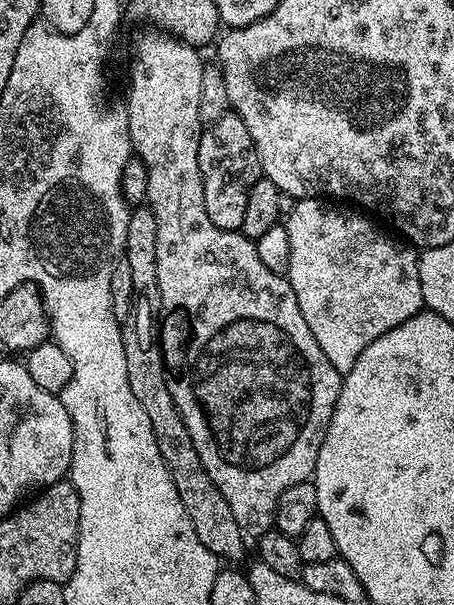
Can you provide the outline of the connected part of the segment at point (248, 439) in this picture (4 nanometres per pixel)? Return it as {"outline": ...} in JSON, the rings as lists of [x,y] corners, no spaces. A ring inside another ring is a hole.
{"outline":[[[167,31],[155,32],[156,33],[144,33],[136,41],[136,62],[132,65],[132,78],[128,81],[129,93],[126,112],[128,115],[128,130],[130,131],[135,156],[139,158],[139,160],[144,161],[146,168],[148,168],[149,185],[146,205],[147,208],[152,210],[154,219],[158,219],[158,291],[160,292],[160,311],[162,314],[158,321],[158,328],[160,330],[160,350],[164,353],[164,367],[168,370],[170,395],[174,399],[174,403],[186,423],[186,431],[190,431],[190,439],[194,439],[194,451],[198,451],[198,459],[202,459],[202,467],[206,467],[206,475],[210,475],[214,487],[218,487],[218,491],[222,491],[222,499],[226,499],[226,503],[230,503],[230,511],[234,511],[234,519],[239,523],[241,530],[248,535],[251,535],[251,533],[253,533],[253,535],[259,535],[268,532],[269,529],[275,526],[276,508],[278,507],[278,499],[282,495],[282,491],[286,491],[286,487],[294,487],[294,483],[302,483],[303,481],[309,480],[309,478],[315,474],[316,464],[318,463],[318,451],[322,447],[324,436],[328,430],[328,424],[331,423],[332,416],[334,415],[334,407],[338,403],[342,375],[334,367],[334,363],[330,363],[330,359],[326,359],[326,355],[322,353],[322,347],[318,345],[318,339],[314,337],[314,331],[310,331],[310,326],[306,324],[306,319],[302,319],[302,307],[298,307],[298,299],[290,287],[287,276],[270,271],[270,267],[266,267],[266,263],[262,263],[262,259],[258,259],[256,243],[250,240],[250,238],[245,237],[243,233],[234,229],[214,227],[214,223],[210,223],[210,215],[206,215],[204,188],[202,187],[202,171],[198,167],[198,147],[200,146],[202,136],[200,104],[202,103],[202,83],[204,82],[206,66],[200,62],[200,57],[196,54],[199,52],[197,52],[193,46],[187,45],[187,43],[180,40],[179,37],[173,37],[172,34]]]}

